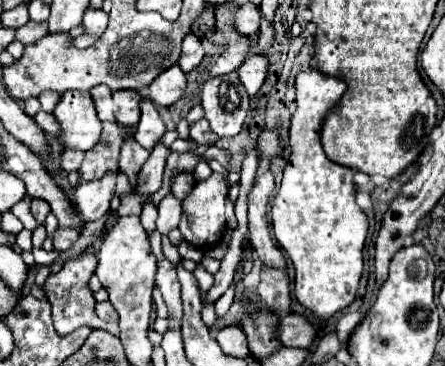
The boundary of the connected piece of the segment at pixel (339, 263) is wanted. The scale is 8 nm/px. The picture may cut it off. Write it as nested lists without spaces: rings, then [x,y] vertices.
[[[317,69],[301,71],[295,77],[297,111],[295,111],[295,115],[291,119],[291,127],[289,127],[291,153],[289,153],[287,165],[283,169],[281,187],[271,205],[273,233],[295,267],[295,297],[305,309],[309,309],[321,321],[327,321],[337,311],[345,309],[347,305],[351,305],[355,301],[359,279],[363,275],[363,245],[365,245],[365,237],[367,237],[367,229],[369,229],[367,215],[355,203],[353,171],[345,165],[337,165],[331,159],[327,159],[327,155],[319,143],[321,121],[333,109],[333,105],[337,105],[337,101],[345,93],[345,89],[347,89],[345,81],[323,75]]]

